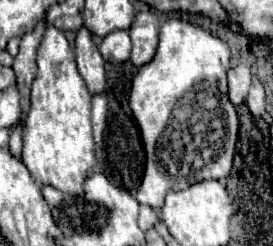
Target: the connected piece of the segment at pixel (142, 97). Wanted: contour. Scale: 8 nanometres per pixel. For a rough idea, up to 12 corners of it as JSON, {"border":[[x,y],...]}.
{"border":[[180,19],[128,97],[136,193],[230,175],[230,49]]}

